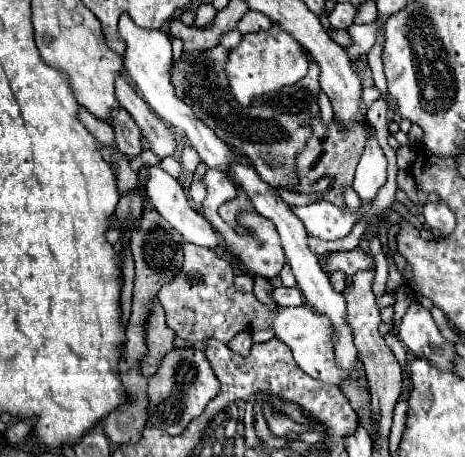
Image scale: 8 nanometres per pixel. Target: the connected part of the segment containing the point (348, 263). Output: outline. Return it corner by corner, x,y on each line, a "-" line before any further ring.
354,248
350,252
328,252
322,256
322,260
326,274
342,270
348,278
352,278
358,270
374,270
374,262
360,248

